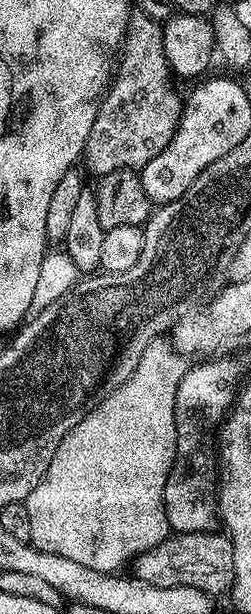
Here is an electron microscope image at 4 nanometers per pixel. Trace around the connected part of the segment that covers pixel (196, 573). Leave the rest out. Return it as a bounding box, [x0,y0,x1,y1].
[133,531,233,598]

